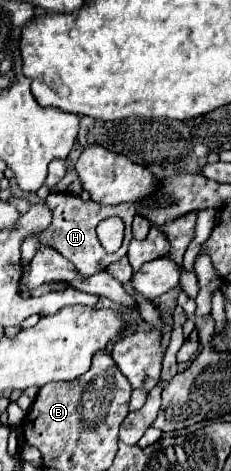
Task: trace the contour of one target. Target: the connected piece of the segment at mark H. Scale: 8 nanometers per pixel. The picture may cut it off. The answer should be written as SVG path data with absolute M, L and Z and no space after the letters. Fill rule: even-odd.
M56 192L56 194L50 194L46 198L46 204L48 208L52 210L52 224L48 228L48 232L42 234L42 240L46 244L50 244L54 250L58 250L64 258L68 258L76 270L84 276L92 276L96 272L102 272L108 264L120 260L126 250L128 250L128 242L132 240L132 232L130 232L130 224L132 224L132 218L136 214L136 206L134 204L118 204L118 206L102 206L94 200L88 200L84 202L80 196L74 196L70 192ZM108 216L120 216L126 224L126 236L124 236L124 242L122 242L122 248L114 254L108 254L98 236L96 236L96 226L100 220L108 218Z

